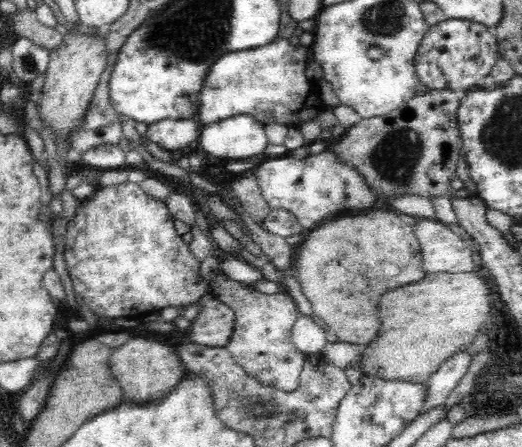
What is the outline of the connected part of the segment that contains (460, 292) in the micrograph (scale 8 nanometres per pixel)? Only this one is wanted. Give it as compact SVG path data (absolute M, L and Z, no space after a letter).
M474 271L461 273L428 274L424 280L390 290L380 298L380 318L382 328L368 346L362 346L360 366L365 375L382 379L406 380L406 382L426 382L438 370L442 362L448 360L454 352L468 348L470 342L480 334L486 322L492 321L495 314L490 304L490 287L485 276Z

